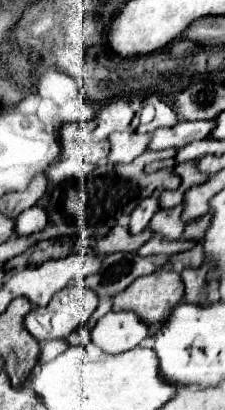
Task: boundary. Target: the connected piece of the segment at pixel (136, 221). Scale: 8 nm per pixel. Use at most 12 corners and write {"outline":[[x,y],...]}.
{"outline":[[159,192],[133,210],[129,230],[143,232],[159,210]]}

